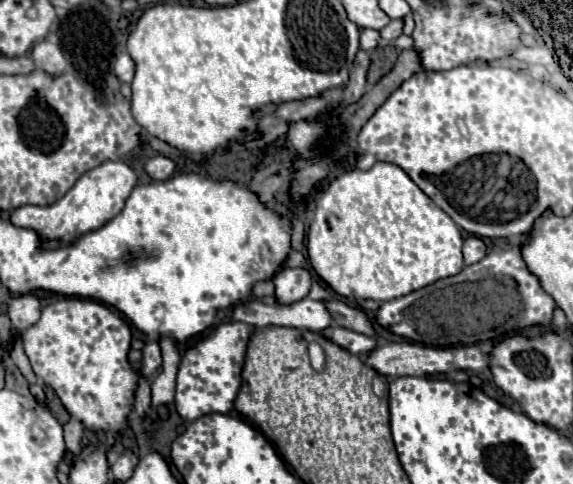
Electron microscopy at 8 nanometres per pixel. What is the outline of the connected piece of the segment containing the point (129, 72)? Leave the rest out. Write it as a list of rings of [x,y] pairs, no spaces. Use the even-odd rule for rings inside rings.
[[[120,55],[114,63],[114,73],[120,79],[120,83],[130,83],[134,77],[134,65],[128,55]]]

